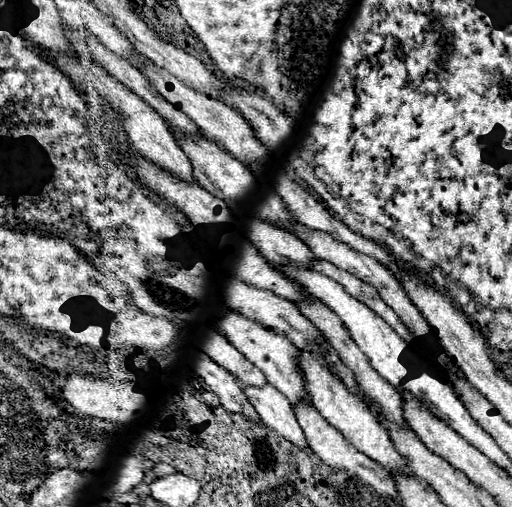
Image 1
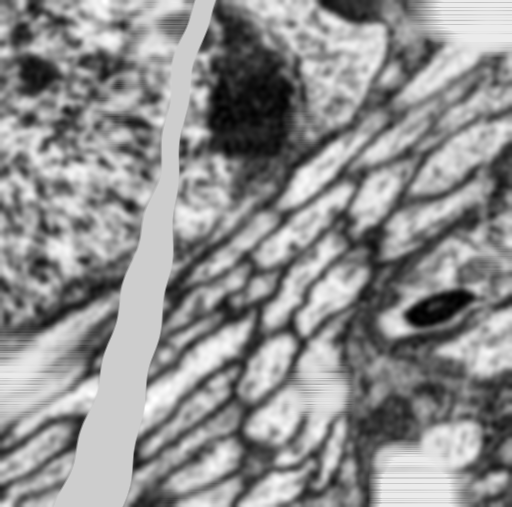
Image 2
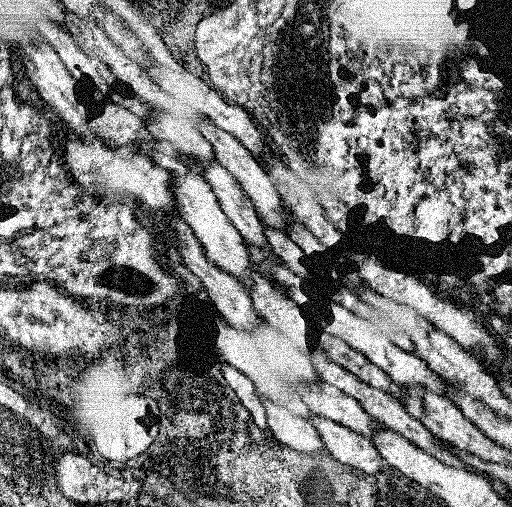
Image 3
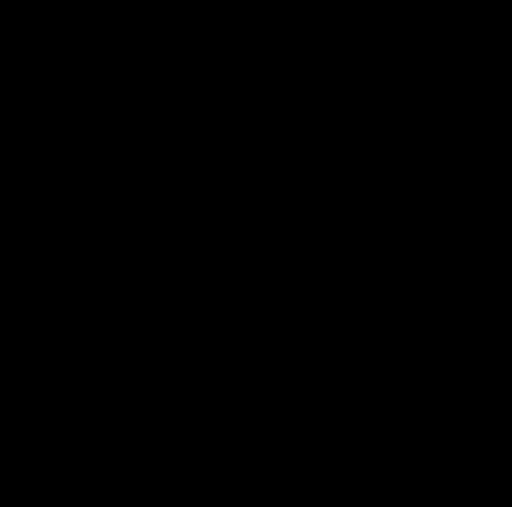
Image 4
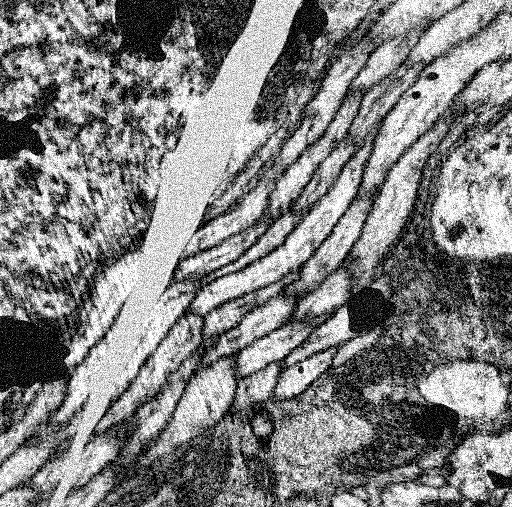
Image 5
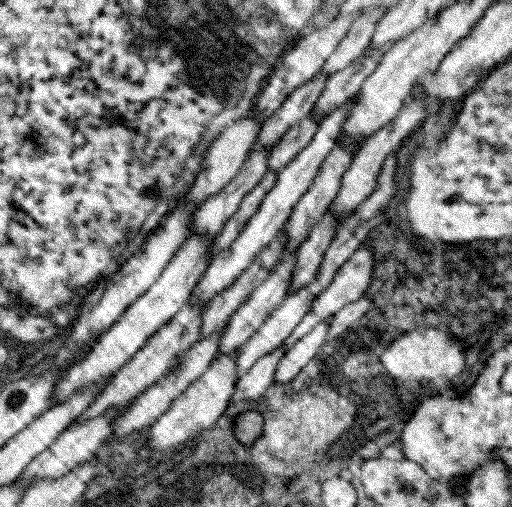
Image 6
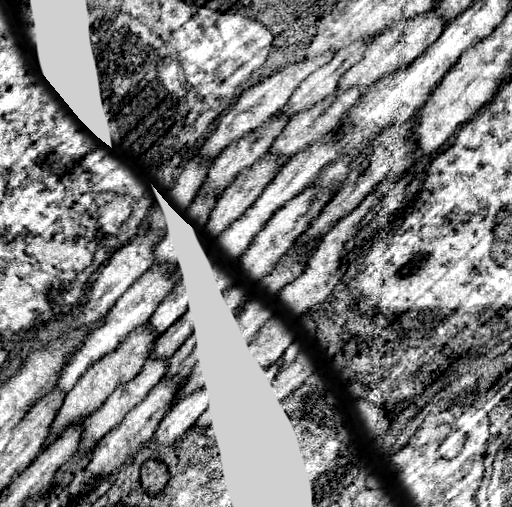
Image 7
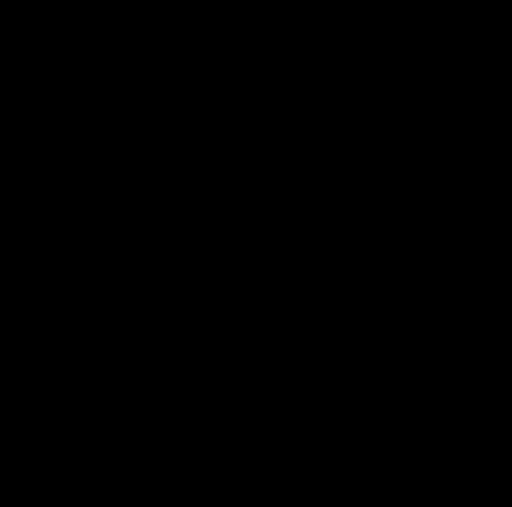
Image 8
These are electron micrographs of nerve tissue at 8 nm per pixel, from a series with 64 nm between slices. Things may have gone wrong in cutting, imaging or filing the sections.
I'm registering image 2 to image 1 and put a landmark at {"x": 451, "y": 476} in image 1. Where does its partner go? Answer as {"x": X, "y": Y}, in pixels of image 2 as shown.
{"x": 6, "y": 501}

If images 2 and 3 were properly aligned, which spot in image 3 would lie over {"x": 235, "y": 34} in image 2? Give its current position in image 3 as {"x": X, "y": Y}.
{"x": 310, "y": 5}

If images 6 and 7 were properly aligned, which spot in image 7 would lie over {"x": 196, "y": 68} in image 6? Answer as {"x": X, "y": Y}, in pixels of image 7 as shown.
{"x": 132, "y": 139}

